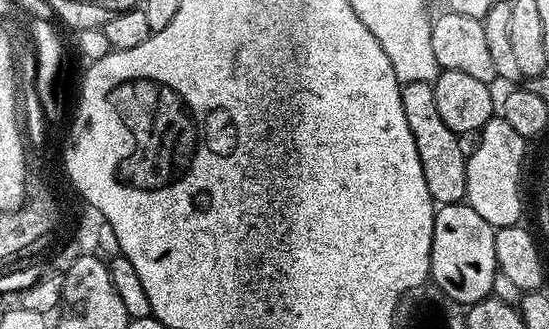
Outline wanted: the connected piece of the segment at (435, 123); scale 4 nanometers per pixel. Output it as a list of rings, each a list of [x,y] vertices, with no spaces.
[[[412,81],[402,84],[402,104],[404,117],[408,121],[408,129],[412,129],[412,137],[416,141],[416,153],[420,153],[420,165],[424,169],[424,182],[428,185],[428,193],[434,198],[435,204],[461,203],[466,197],[466,161],[467,152],[462,152],[463,140],[454,134],[448,125],[440,118],[436,110],[436,97],[434,96],[433,83]]]

